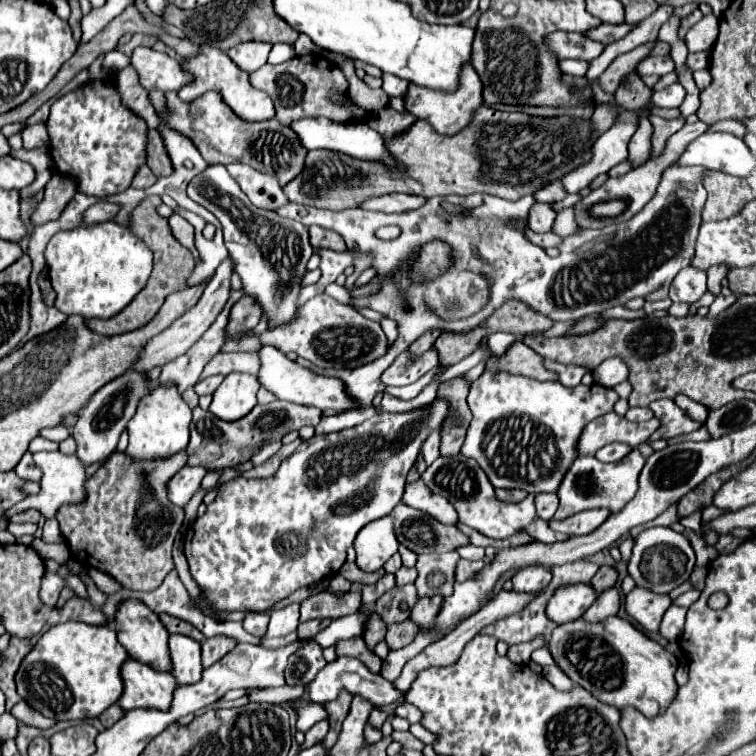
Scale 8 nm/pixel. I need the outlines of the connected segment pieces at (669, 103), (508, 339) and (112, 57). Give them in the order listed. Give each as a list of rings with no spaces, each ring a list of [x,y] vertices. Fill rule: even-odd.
[[[674,83],[652,95],[652,103],[658,107],[680,107],[686,97],[686,89],[680,83]]]
[[[492,333],[492,335],[488,337],[490,351],[492,351],[492,355],[496,355],[496,357],[504,355],[514,341],[516,341],[516,337],[510,335],[510,333]]]
[[[114,49],[105,55],[103,67],[115,67],[117,70],[122,70],[130,64],[130,57],[124,53]]]

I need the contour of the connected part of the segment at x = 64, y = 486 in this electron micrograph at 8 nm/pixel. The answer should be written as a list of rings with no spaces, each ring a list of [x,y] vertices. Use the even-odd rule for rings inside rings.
[[[42,451],[42,453],[34,453],[34,463],[42,469],[44,477],[40,481],[40,493],[30,497],[30,499],[24,499],[20,503],[16,503],[8,513],[6,517],[10,519],[14,515],[14,509],[18,513],[18,507],[36,507],[44,517],[54,517],[58,507],[64,505],[64,503],[78,503],[80,499],[84,499],[84,483],[86,483],[86,475],[84,475],[84,465],[80,463],[80,459],[76,455],[66,455],[62,451]]]

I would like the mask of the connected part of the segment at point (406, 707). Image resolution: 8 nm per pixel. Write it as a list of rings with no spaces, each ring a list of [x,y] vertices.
[[[402,703],[402,705],[398,705],[396,715],[400,715],[400,717],[408,719],[410,723],[418,723],[418,721],[420,721],[420,711],[416,711],[410,703]]]

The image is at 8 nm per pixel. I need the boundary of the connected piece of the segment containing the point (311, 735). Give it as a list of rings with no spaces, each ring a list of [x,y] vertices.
[[[316,723],[310,731],[306,731],[306,739],[304,739],[304,743],[298,747],[298,751],[304,751],[304,749],[308,749],[308,747],[318,745],[318,743],[326,737],[326,733],[328,733],[328,723]]]

